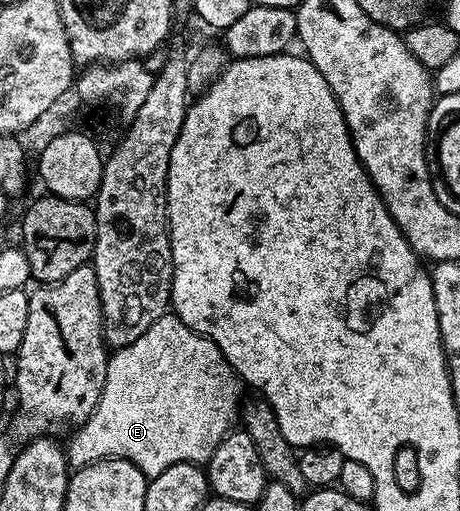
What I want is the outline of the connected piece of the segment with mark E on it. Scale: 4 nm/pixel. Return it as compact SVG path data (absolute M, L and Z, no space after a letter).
M168 312L164 316L160 316L160 320L156 320L156 324L152 324L152 328L148 328L148 332L144 332L144 336L140 336L140 340L132 340L132 344L128 344L119 350L114 350L109 355L106 364L106 379L104 380L100 400L96 404L90 419L83 422L81 426L71 433L74 435L70 438L70 446L68 445L69 465L77 468L87 466L93 462L99 462L105 458L123 458L132 464L136 464L136 468L140 468L140 472L144 472L147 479L152 479L160 472L164 472L164 468L172 468L172 464L180 464L181 462L205 464L209 462L212 452L216 452L216 448L220 445L222 439L231 433L232 427L239 421L240 407L244 401L242 390L244 391L242 379L227 364L226 357L222 355L218 345L202 334L197 334L192 328L188 328L188 324L181 322L177 314Z

